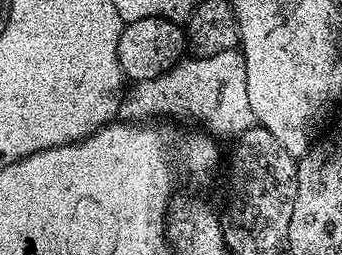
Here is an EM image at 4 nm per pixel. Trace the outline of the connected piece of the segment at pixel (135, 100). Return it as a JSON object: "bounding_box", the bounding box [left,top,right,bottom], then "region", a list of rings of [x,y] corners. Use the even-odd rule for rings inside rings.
{"bounding_box":[117,49,255,138],"region":[[[230,49],[212,57],[183,58],[174,68],[151,80],[135,80],[122,93],[122,101],[118,107],[117,119],[122,122],[142,122],[153,112],[183,112],[194,120],[199,120],[201,127],[215,138],[230,136],[237,138],[244,130],[255,127],[252,106],[248,103],[248,70],[241,51]],[[198,86],[205,86],[208,92],[198,92]]]}

